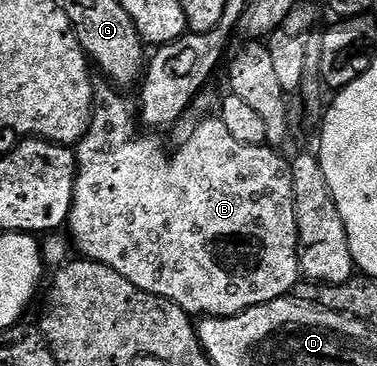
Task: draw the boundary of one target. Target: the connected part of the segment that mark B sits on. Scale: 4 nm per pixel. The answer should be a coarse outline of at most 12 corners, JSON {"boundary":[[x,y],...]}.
{"boundary":[[96,87],[67,223],[191,316],[292,295],[293,168]]}

